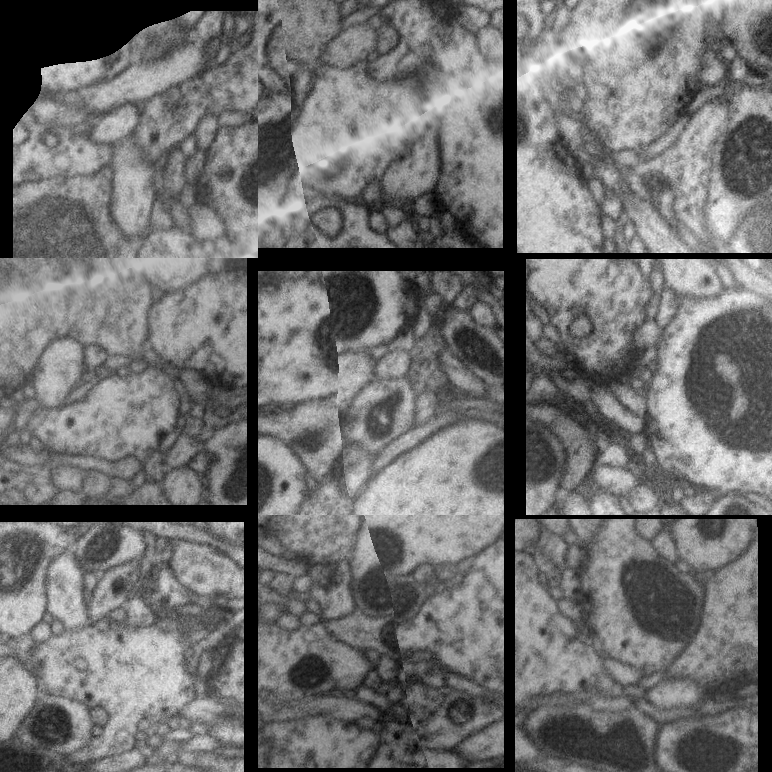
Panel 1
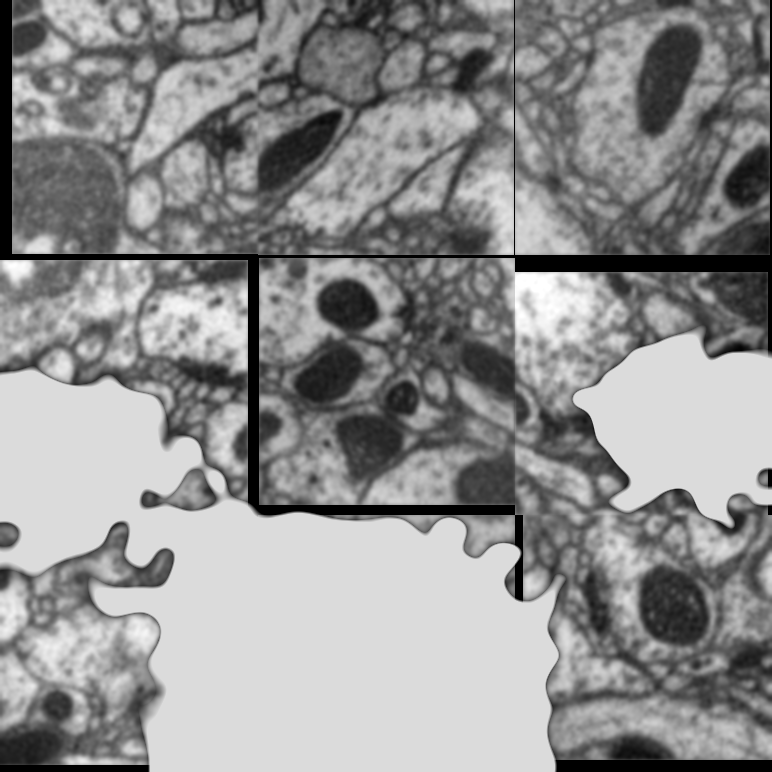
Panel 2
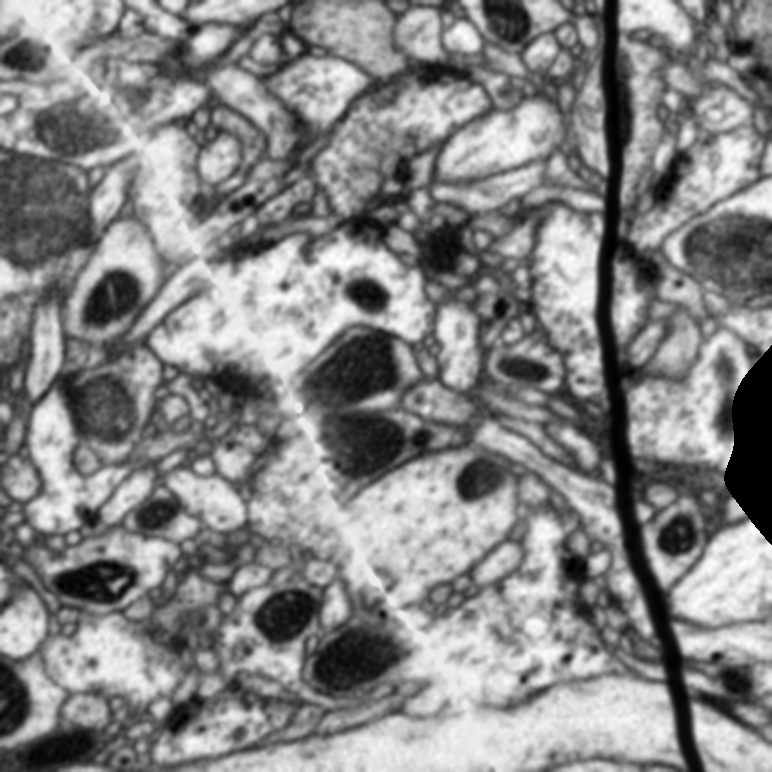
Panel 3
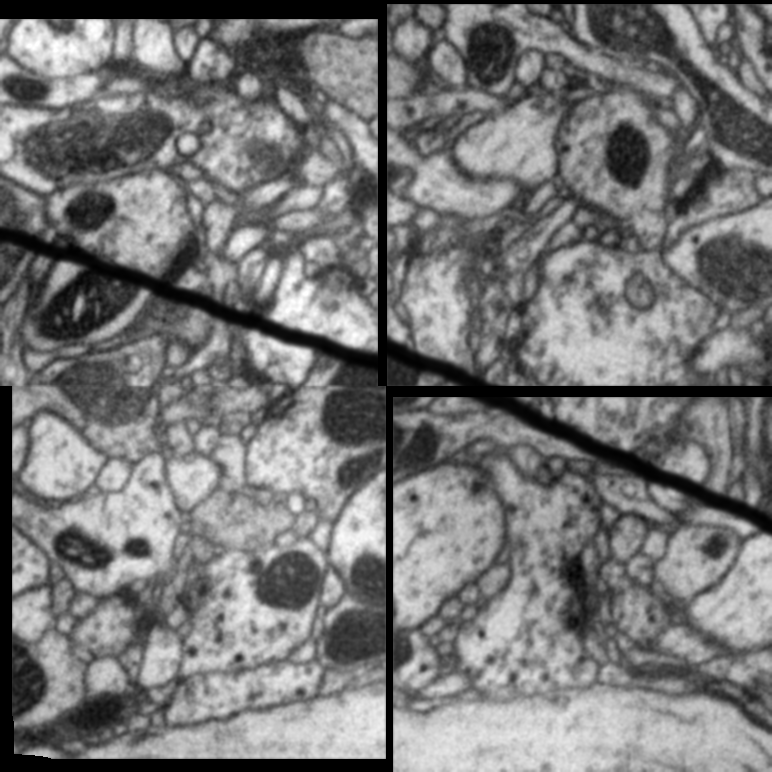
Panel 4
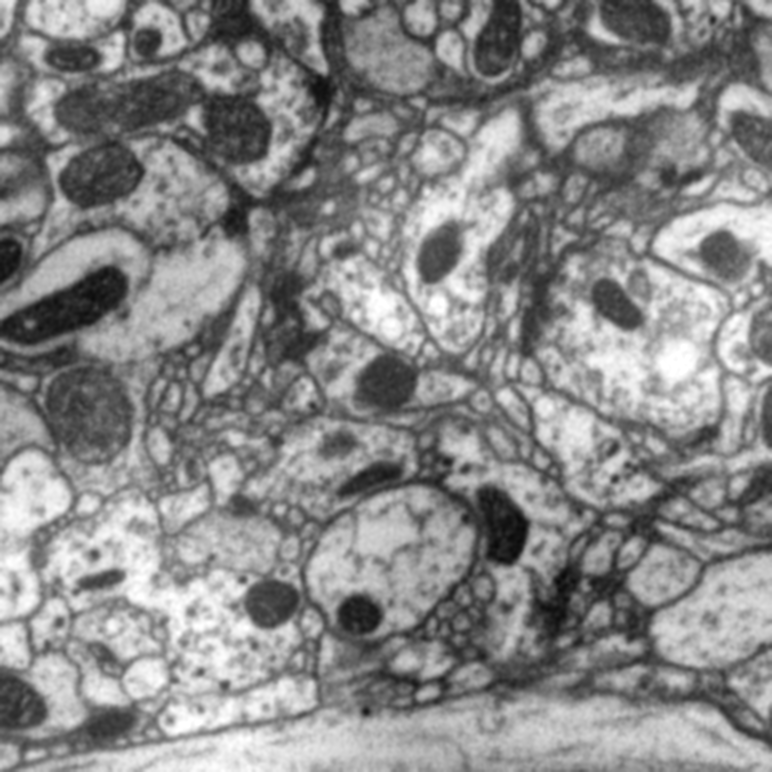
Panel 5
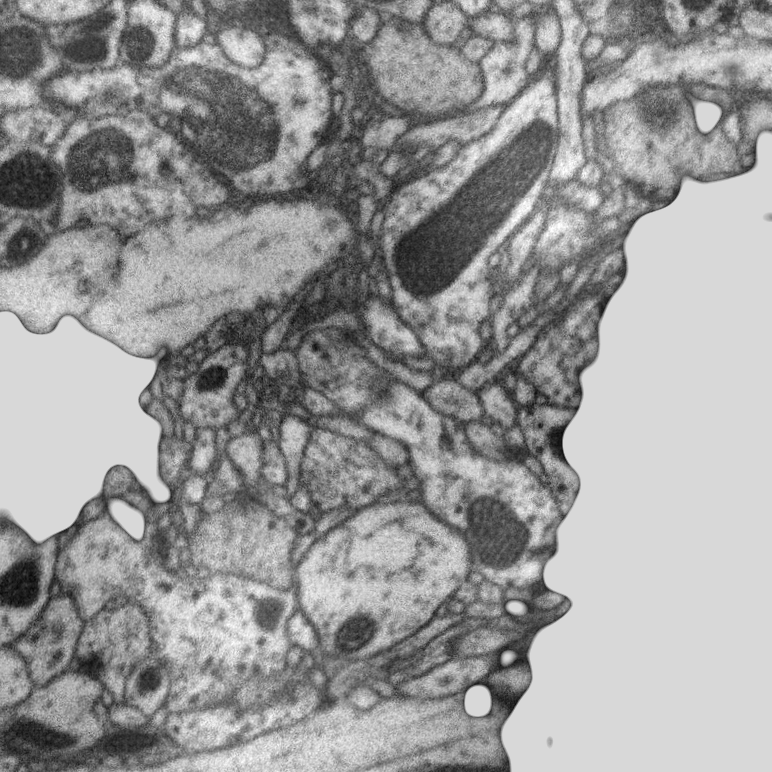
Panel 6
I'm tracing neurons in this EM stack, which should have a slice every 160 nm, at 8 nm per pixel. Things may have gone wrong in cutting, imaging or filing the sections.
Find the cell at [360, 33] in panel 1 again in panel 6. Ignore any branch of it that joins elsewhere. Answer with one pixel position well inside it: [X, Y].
[444, 23]

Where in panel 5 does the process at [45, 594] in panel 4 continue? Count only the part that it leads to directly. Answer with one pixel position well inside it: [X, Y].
[10, 646]

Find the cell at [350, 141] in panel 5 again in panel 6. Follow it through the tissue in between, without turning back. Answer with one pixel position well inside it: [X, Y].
[469, 127]

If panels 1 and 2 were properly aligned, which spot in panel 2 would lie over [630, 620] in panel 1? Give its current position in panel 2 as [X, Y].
[643, 622]

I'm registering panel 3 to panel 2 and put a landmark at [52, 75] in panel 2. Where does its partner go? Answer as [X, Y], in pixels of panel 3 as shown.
[39, 95]

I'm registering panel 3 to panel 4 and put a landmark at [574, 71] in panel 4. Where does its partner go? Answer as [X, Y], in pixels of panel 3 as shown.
[592, 47]

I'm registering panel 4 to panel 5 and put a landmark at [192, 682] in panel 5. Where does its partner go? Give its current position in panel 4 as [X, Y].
[205, 664]

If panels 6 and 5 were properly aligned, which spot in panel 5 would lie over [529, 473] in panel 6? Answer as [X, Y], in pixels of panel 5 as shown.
[532, 458]

